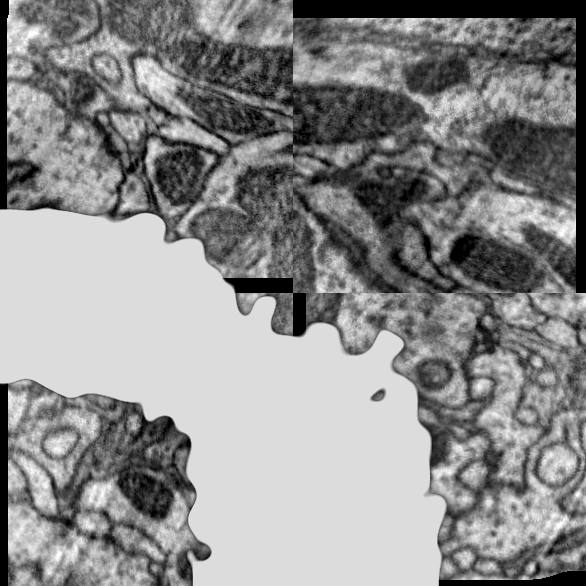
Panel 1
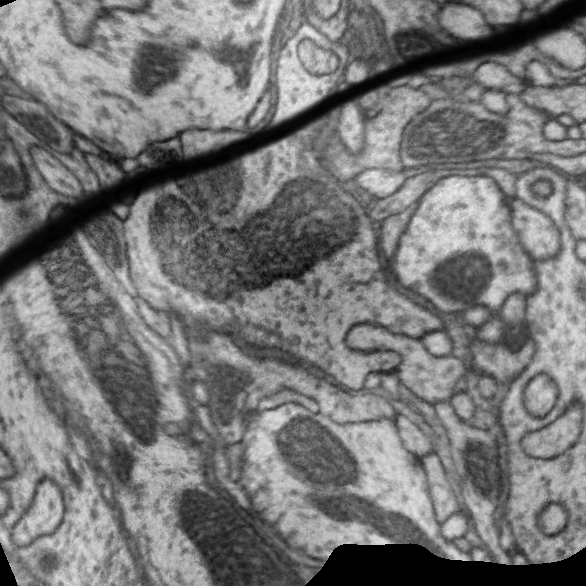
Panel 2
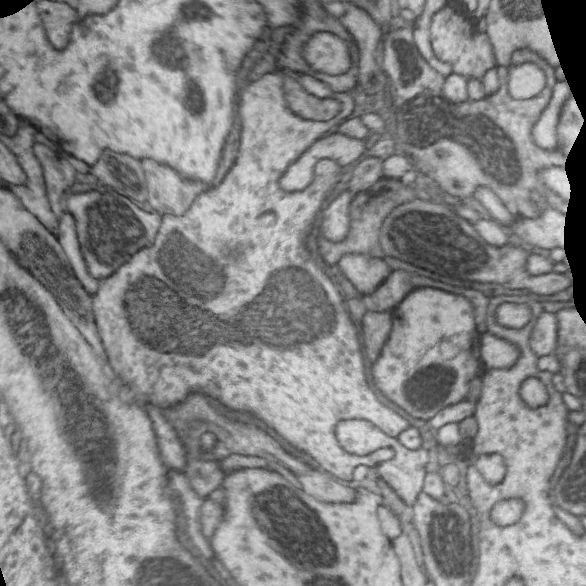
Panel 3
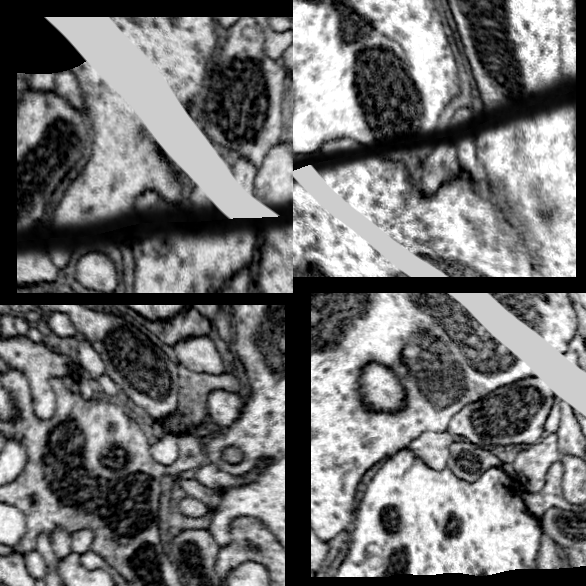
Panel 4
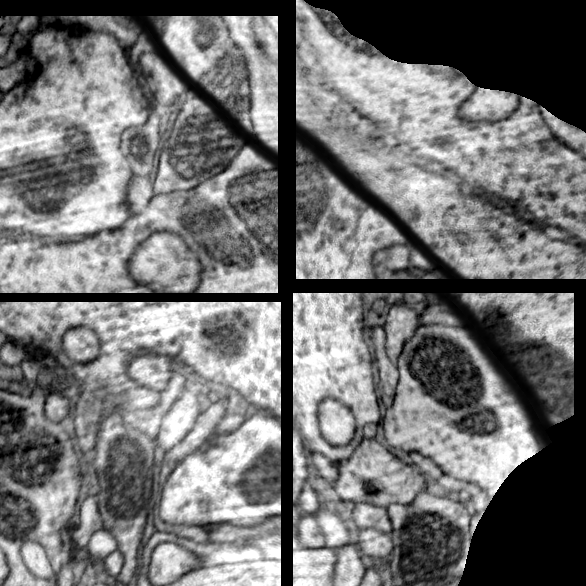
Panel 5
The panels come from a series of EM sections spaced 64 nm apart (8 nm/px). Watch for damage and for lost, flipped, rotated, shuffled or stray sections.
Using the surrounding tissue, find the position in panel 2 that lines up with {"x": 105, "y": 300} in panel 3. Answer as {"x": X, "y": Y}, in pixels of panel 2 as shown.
{"x": 129, "y": 230}

